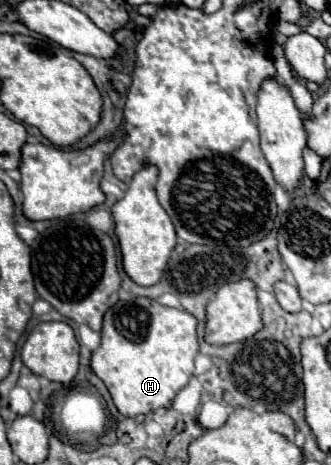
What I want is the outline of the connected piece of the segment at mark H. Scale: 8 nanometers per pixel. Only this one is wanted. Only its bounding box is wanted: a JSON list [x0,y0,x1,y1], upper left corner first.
[92,298,198,416]

